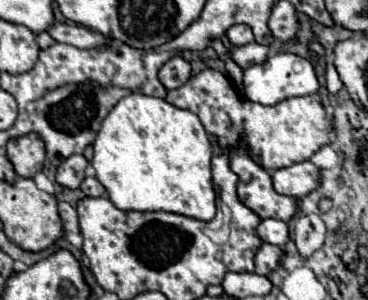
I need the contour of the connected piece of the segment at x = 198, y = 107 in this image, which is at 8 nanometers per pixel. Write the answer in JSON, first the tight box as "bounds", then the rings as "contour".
{"bounds":[166,69,334,171],"contour":[[[204,69],[182,87],[168,91],[166,101],[196,113],[206,131],[218,139],[222,149],[236,147],[236,143],[244,137],[248,141],[250,155],[258,159],[266,171],[276,171],[310,159],[322,145],[330,143],[330,133],[334,131],[332,117],[326,113],[318,97],[290,97],[272,107],[264,107],[242,99],[230,85],[230,79],[214,69]]]}

